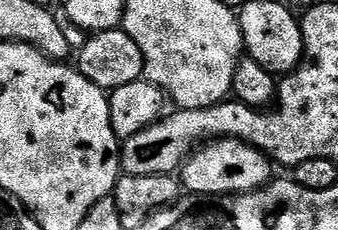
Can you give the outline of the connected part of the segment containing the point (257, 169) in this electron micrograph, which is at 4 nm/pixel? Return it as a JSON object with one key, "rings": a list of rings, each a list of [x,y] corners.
{"rings":[[[212,139],[197,148],[180,168],[180,182],[190,195],[243,195],[271,182],[272,163],[252,145],[239,139]]]}

